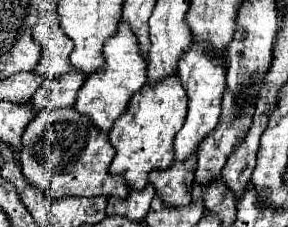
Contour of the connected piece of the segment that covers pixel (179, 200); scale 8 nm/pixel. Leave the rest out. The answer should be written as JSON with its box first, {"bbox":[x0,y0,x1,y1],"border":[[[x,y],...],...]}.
{"bbox":[149,154,197,206],"border":[[[191,154],[183,162],[175,162],[165,170],[153,170],[149,182],[167,206],[187,206],[191,202],[191,184],[195,178],[197,156]]]}

